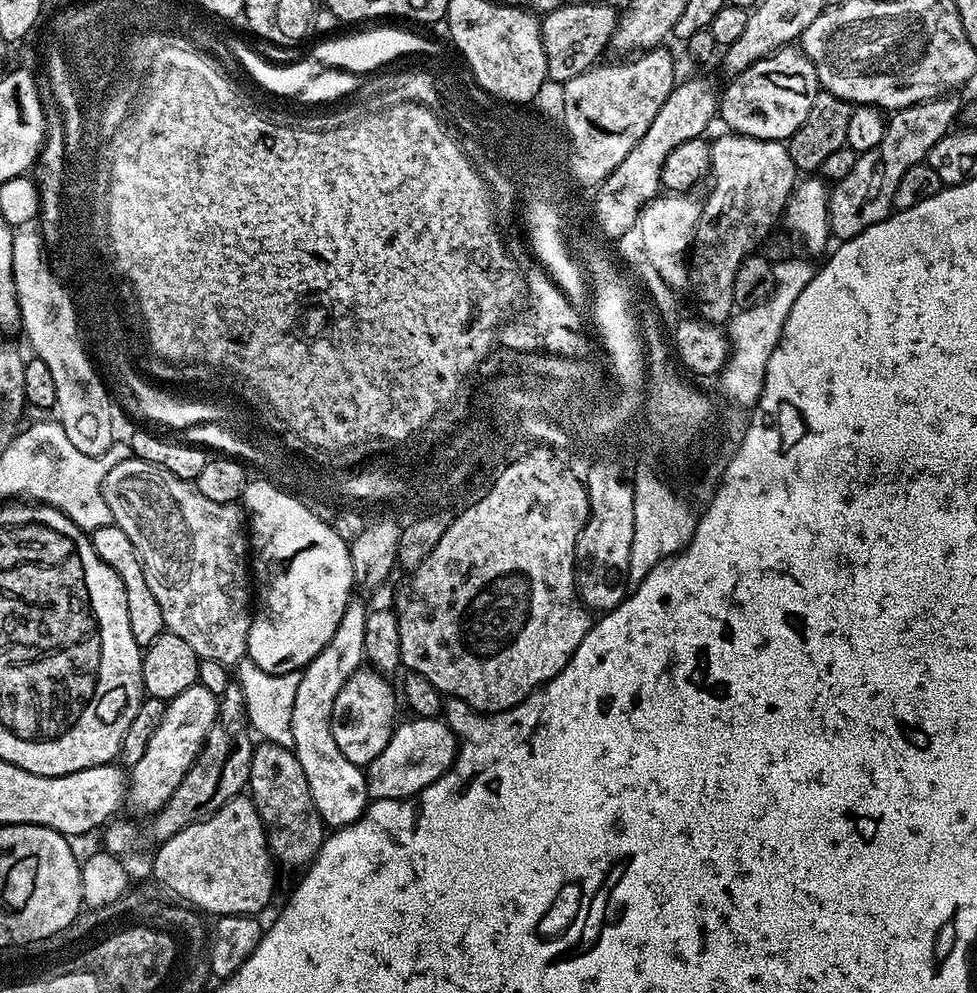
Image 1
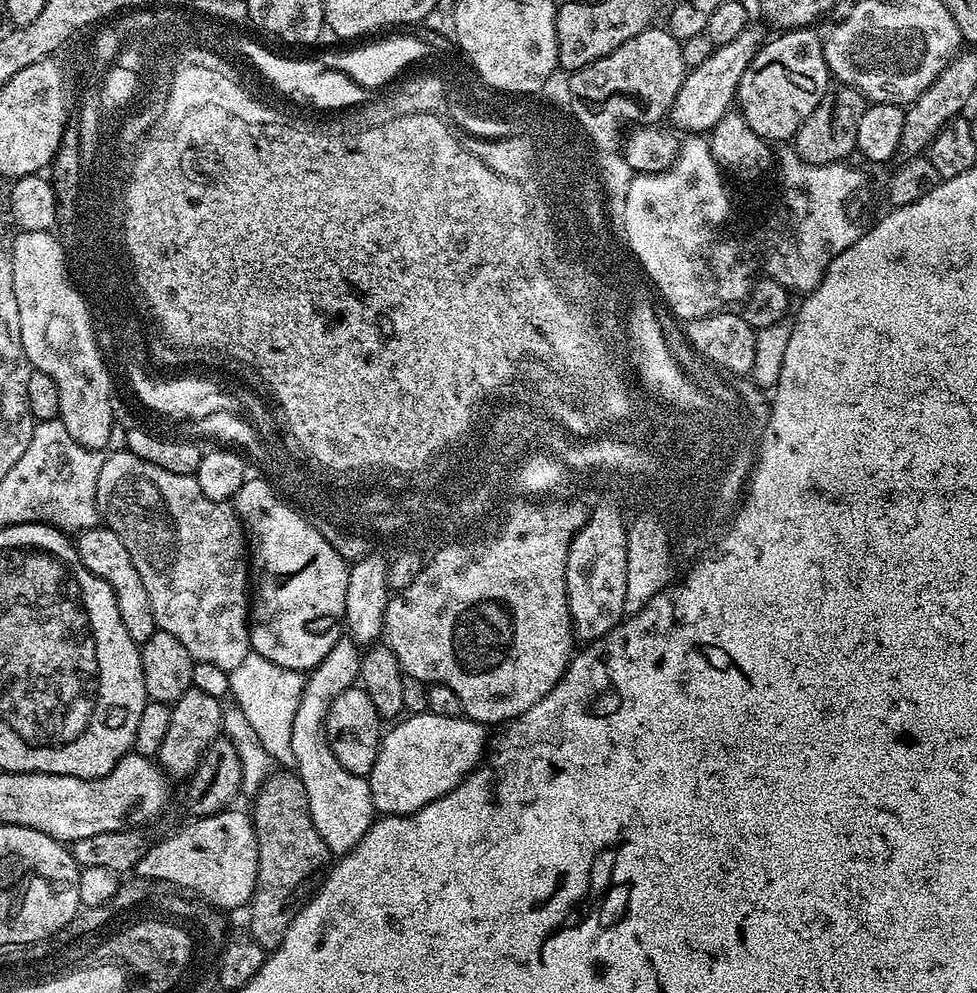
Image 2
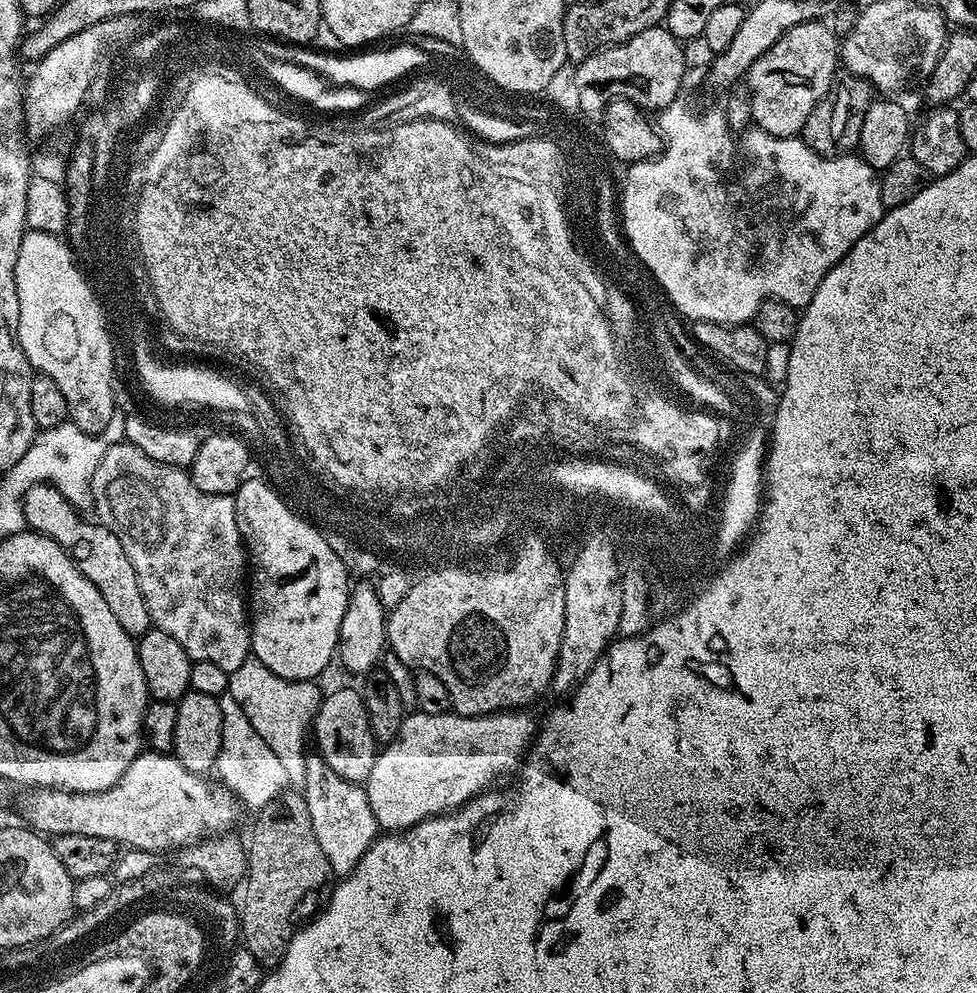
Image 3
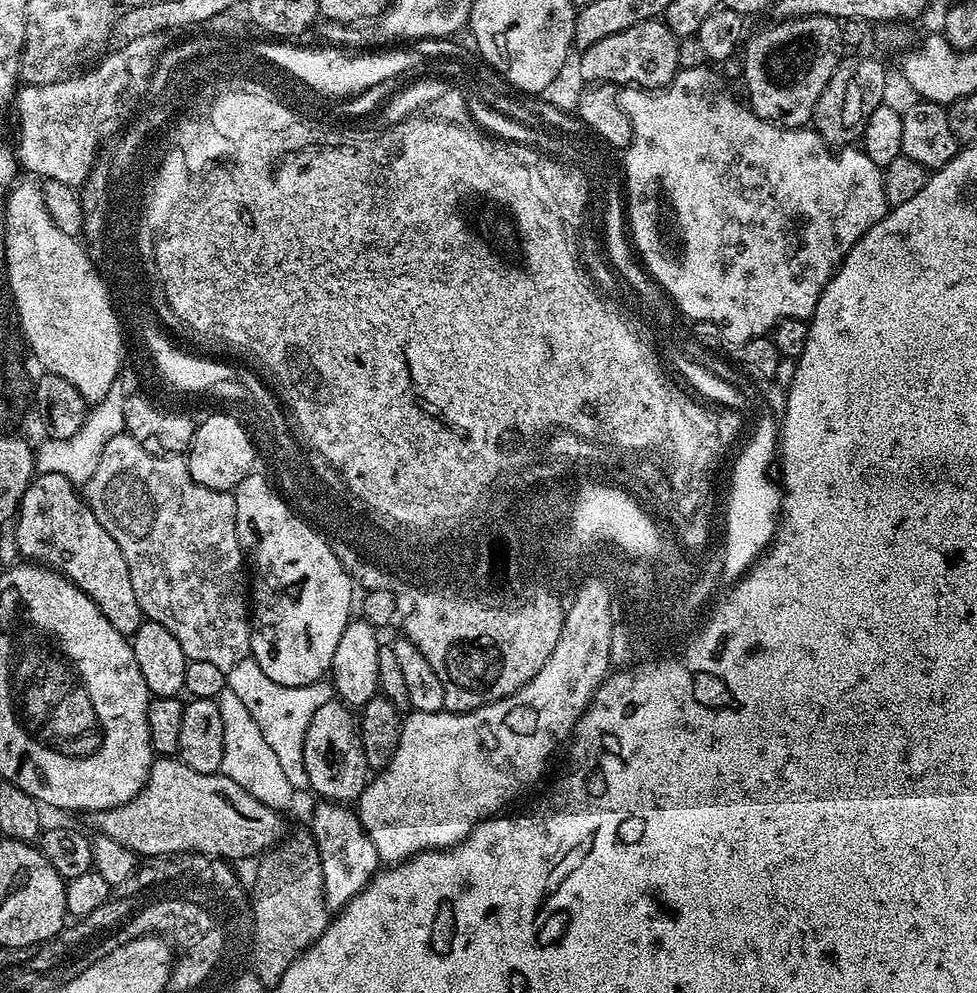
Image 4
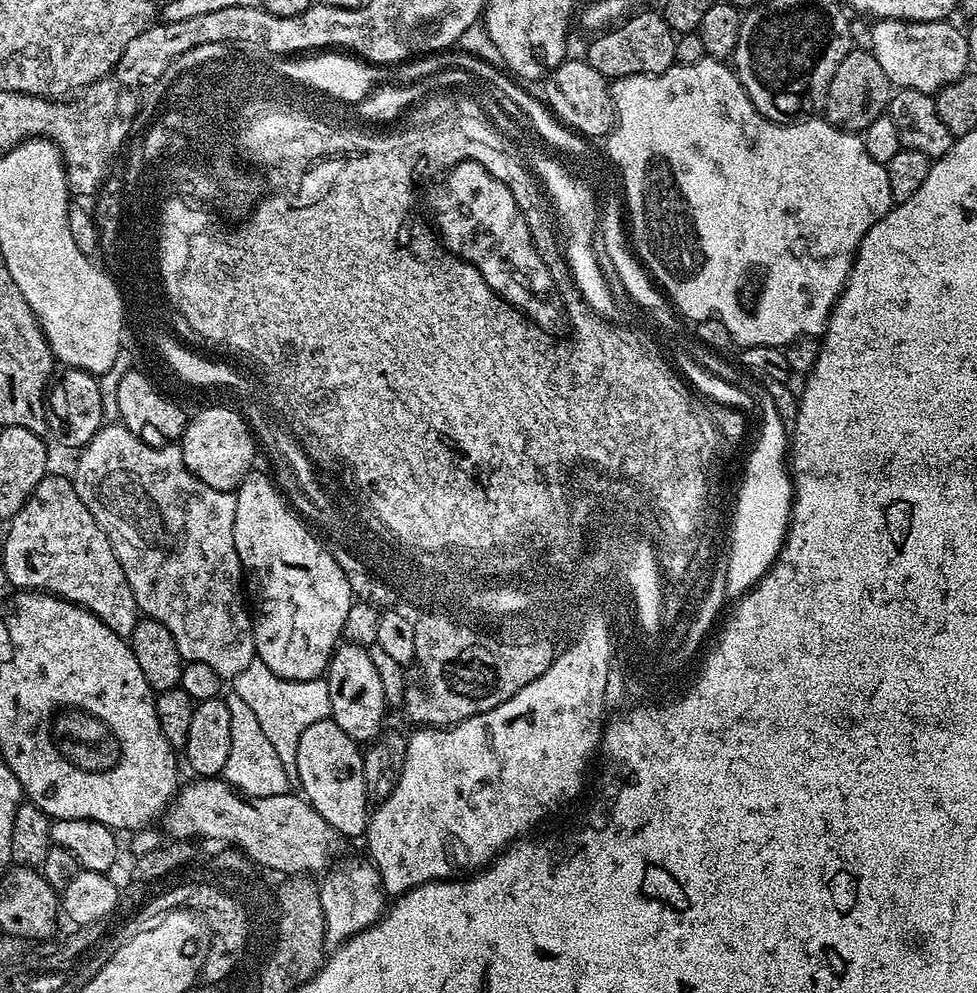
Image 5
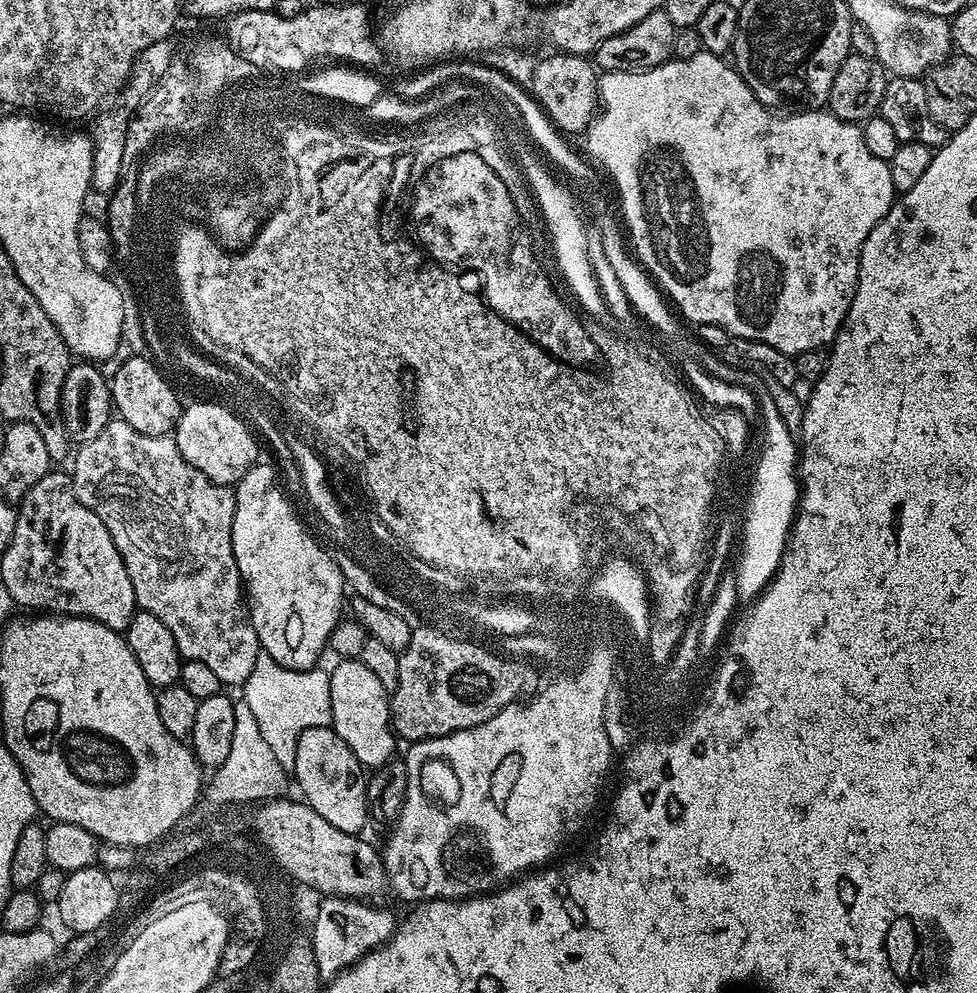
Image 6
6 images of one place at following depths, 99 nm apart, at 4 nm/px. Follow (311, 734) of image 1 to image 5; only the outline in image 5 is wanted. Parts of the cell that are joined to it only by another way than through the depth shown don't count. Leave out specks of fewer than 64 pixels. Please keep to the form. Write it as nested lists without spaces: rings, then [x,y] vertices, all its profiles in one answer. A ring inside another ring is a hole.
[[[348,860],[341,868],[333,867],[323,877],[324,884],[322,880],[319,885],[320,905],[324,915],[324,943],[329,949],[339,948],[351,936],[358,935],[376,923],[386,911],[386,893],[380,883],[378,870],[375,864],[364,860]]]

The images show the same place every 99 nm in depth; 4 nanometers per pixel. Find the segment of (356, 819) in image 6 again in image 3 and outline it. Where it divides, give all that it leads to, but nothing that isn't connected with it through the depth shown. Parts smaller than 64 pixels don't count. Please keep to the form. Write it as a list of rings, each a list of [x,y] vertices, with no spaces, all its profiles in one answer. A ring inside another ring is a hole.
[[[340,688],[337,692],[330,693],[329,696],[327,693],[327,695],[321,699],[320,707],[316,710],[314,732],[315,728],[315,751],[324,759],[326,766],[330,766],[330,770],[334,770],[334,774],[346,778],[351,784],[363,785],[367,782],[370,778],[370,770],[374,770],[378,745],[374,738],[374,734],[370,730],[370,718],[366,714],[363,695],[361,695],[357,689],[355,692],[352,688]]]

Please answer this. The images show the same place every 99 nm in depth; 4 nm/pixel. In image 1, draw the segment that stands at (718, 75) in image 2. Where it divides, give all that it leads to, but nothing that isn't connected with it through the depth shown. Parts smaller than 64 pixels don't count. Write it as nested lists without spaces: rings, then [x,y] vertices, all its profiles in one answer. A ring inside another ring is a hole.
[[[681,79],[673,88],[666,102],[662,102],[662,110],[650,122],[650,130],[622,158],[622,162],[604,180],[602,187],[595,193],[594,217],[595,225],[606,230],[609,238],[624,236],[637,227],[641,212],[652,200],[662,192],[662,166],[670,154],[682,142],[698,140],[705,135],[708,123],[718,116],[718,92],[712,89],[708,80]]]

